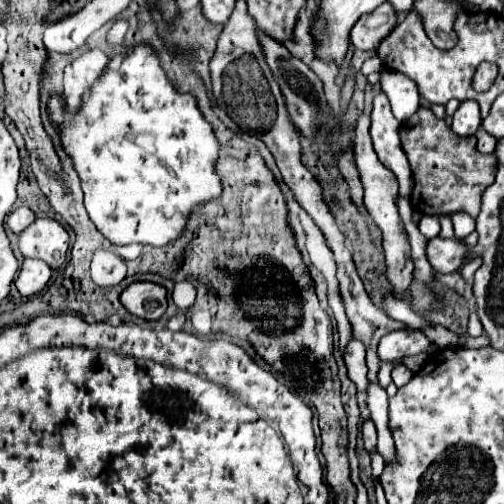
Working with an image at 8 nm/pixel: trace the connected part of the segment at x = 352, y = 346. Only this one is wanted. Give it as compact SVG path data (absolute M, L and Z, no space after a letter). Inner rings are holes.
M350 338L346 348L344 348L344 362L348 366L348 376L356 384L356 398L358 398L358 408L362 420L370 420L370 410L366 406L366 388L368 388L368 368L366 368L366 350L360 340Z

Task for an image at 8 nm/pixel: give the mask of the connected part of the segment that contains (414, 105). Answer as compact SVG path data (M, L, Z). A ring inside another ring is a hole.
M384 68L380 74L382 74L380 86L388 94L392 112L400 122L404 122L406 118L414 114L414 110L418 110L420 92L418 92L416 82L410 80L406 74L394 72L390 68Z

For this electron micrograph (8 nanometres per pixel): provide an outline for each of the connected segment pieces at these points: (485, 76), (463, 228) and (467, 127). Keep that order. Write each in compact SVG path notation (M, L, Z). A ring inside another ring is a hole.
M482 62L482 66L478 66L472 86L478 88L478 92L486 92L490 88L490 84L496 80L498 76L498 66L492 62Z
M466 212L452 214L452 222L454 222L454 236L456 238L466 238L470 232L474 232L474 220Z
M464 100L460 108L452 116L452 130L458 132L458 136L472 136L480 128L480 108L474 100Z

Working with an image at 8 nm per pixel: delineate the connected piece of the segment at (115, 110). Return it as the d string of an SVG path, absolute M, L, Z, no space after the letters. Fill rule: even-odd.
M142 42L142 44L136 44L120 62L118 70L112 70L110 66L106 66L102 70L102 74L94 80L94 84L90 86L90 92L88 92L88 98L80 102L80 106L70 112L68 110L68 104L66 100L54 92L50 94L48 98L48 116L50 116L50 122L58 128L60 132L60 140L62 140L62 148L64 152L68 154L68 158L72 160L74 164L74 170L78 172L80 176L80 186L82 186L82 192L84 192L84 206L88 210L88 216L90 220L96 224L96 228L112 242L112 244L132 244L132 242L138 242L138 244L148 244L148 246L166 246L170 242L174 242L188 226L188 218L192 214L192 208L198 206L198 204L206 204L214 198L220 196L222 192L222 184L220 184L220 176L214 172L214 166L216 166L216 160L218 160L218 150L220 150L220 142L214 134L214 128L212 124L202 116L202 112L198 110L198 104L196 104L196 98L192 94L182 94L176 90L176 86L168 80L168 74L166 70L160 66L160 60L158 60L158 54L156 50L148 44L148 42Z

